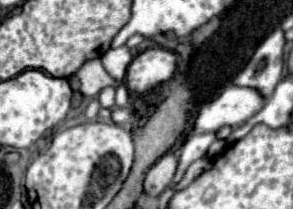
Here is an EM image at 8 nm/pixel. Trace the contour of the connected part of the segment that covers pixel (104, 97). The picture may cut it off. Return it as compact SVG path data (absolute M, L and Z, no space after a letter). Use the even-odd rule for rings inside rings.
M107 87L103 89L99 95L97 95L101 107L107 107L107 109L113 109L115 107L115 89L113 87Z

